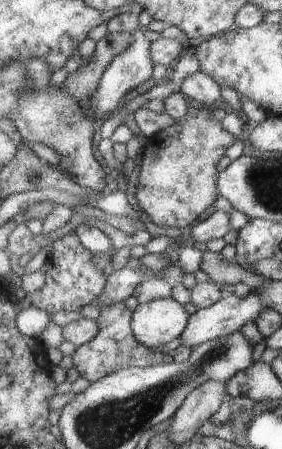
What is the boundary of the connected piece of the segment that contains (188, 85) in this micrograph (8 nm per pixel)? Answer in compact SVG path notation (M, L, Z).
M199 71L188 76L180 86L180 92L189 100L205 104L209 108L216 108L214 104L221 102L223 94L219 83L206 72Z

